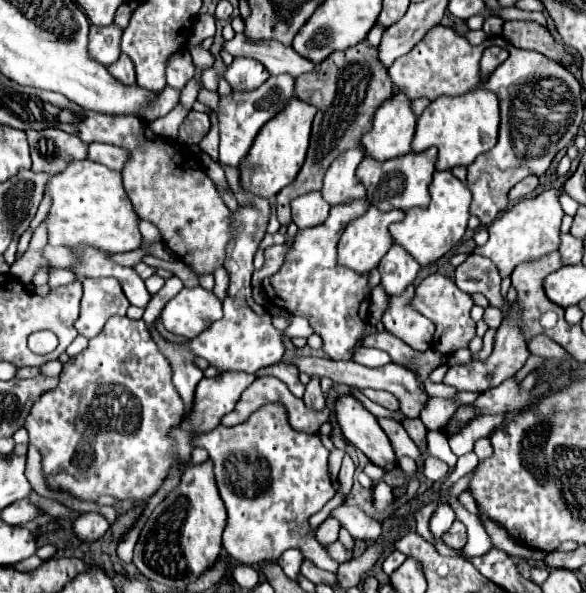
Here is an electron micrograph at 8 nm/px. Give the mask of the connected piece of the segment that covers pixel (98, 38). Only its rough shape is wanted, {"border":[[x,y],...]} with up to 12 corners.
{"border":[[90,25],[90,59],[104,67],[120,57],[122,31]]}

